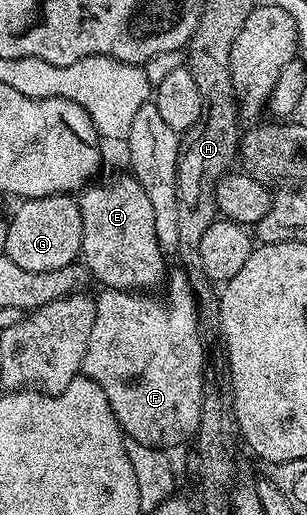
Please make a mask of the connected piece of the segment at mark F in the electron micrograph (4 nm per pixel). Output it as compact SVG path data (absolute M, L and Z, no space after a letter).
M172 268L169 285L170 281L167 317L163 317L162 303L151 298L154 296L104 288L103 294L94 298L93 331L89 331L81 370L82 376L96 381L105 391L105 399L109 399L109 407L124 434L160 451L172 451L198 433L205 388L203 368L209 362L187 270Z

